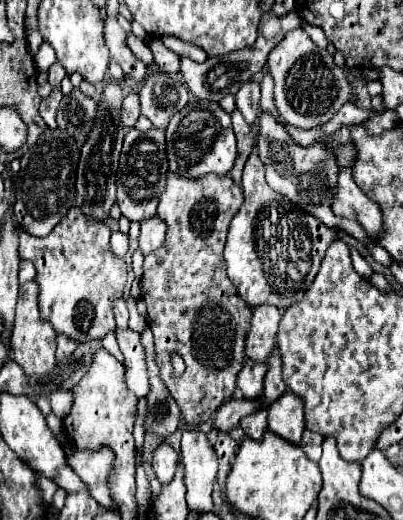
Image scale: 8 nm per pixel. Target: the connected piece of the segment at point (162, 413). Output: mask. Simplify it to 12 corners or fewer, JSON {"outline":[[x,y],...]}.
{"outline":[[141,332],[149,384],[145,432],[161,440],[181,422],[179,408],[159,378],[153,336]]}

